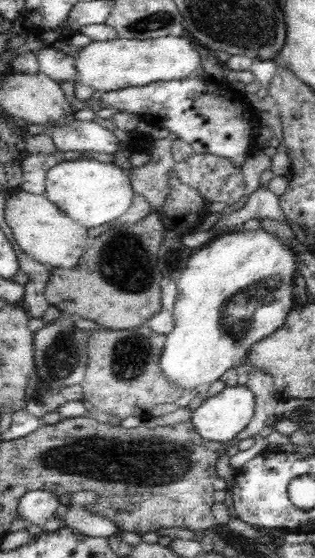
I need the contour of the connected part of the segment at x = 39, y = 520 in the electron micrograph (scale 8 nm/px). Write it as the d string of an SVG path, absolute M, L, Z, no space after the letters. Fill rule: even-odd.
M36 490L24 493L23 498L20 499L17 507L17 517L26 521L27 525L43 526L57 511L60 505L60 500L53 492L45 492L43 490Z

